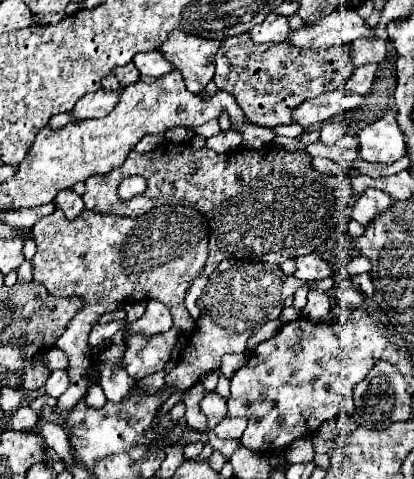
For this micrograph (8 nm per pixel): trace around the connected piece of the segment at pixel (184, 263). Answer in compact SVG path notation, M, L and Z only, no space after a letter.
M162 205L140 217L84 211L74 221L68 221L64 213L56 209L52 215L42 217L32 229L38 245L32 259L34 281L42 283L54 297L82 299L82 309L56 341L56 347L70 359L70 387L58 397L56 407L58 415L66 417L82 401L94 377L88 335L98 317L114 311L116 303L156 299L170 309L176 329L194 329L196 321L184 307L184 295L190 275L198 275L204 269L208 257L208 225L204 215L192 207Z

